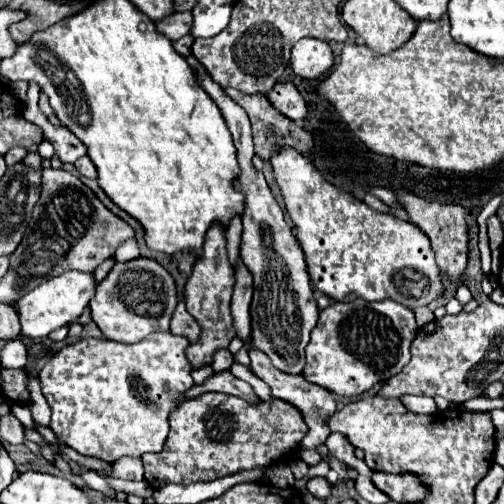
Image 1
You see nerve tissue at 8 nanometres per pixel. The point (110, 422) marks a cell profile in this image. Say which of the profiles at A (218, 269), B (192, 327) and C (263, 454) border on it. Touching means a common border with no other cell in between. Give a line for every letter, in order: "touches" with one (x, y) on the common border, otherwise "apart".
A: touches (187, 358)
B: touches (180, 335)
C: touches (167, 434)

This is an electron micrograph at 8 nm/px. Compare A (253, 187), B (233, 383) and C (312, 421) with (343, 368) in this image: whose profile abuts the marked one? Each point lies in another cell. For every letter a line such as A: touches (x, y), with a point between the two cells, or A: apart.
A: touches (309, 342)
B: apart
C: touches (319, 385)

